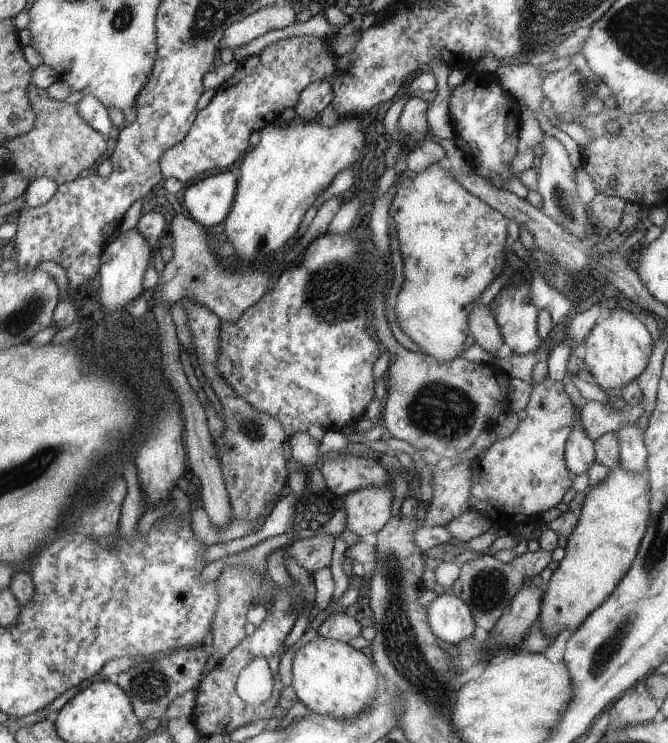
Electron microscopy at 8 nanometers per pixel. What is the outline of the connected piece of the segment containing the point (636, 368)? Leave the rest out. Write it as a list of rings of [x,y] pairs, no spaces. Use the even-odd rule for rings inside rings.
[[[610,303],[604,316],[585,338],[586,355],[583,362],[593,380],[602,389],[622,391],[647,370],[652,352],[652,338],[646,326],[629,311],[615,309]]]

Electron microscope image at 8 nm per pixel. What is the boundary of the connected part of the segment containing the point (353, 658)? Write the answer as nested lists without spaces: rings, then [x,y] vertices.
[[[320,636],[314,637],[310,643],[297,650],[292,665],[293,679],[291,685],[294,687],[298,701],[302,702],[308,710],[341,721],[352,719],[366,711],[367,708],[372,707],[378,697],[378,674],[374,672],[372,661],[368,660],[366,654],[362,654],[362,650],[358,652],[348,643],[325,639]]]

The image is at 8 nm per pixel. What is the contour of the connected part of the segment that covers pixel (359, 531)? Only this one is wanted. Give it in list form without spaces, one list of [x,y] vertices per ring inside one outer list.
[[[393,486],[364,487],[346,495],[342,508],[346,513],[346,526],[356,536],[377,533],[390,519],[394,499]]]

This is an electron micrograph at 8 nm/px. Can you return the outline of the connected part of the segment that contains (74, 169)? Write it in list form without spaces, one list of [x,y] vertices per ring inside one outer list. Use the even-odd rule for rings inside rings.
[[[32,85],[27,90],[32,96],[32,108],[36,108],[34,127],[26,134],[17,136],[3,144],[14,164],[16,172],[29,183],[40,176],[46,176],[61,185],[78,178],[80,172],[92,168],[108,150],[104,135],[83,121],[79,115],[77,104],[68,104],[49,98],[45,89]]]

